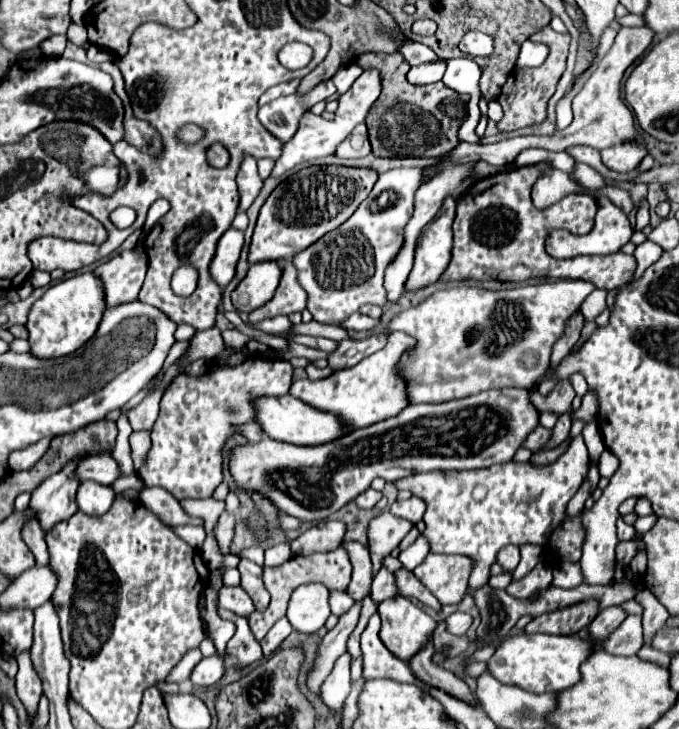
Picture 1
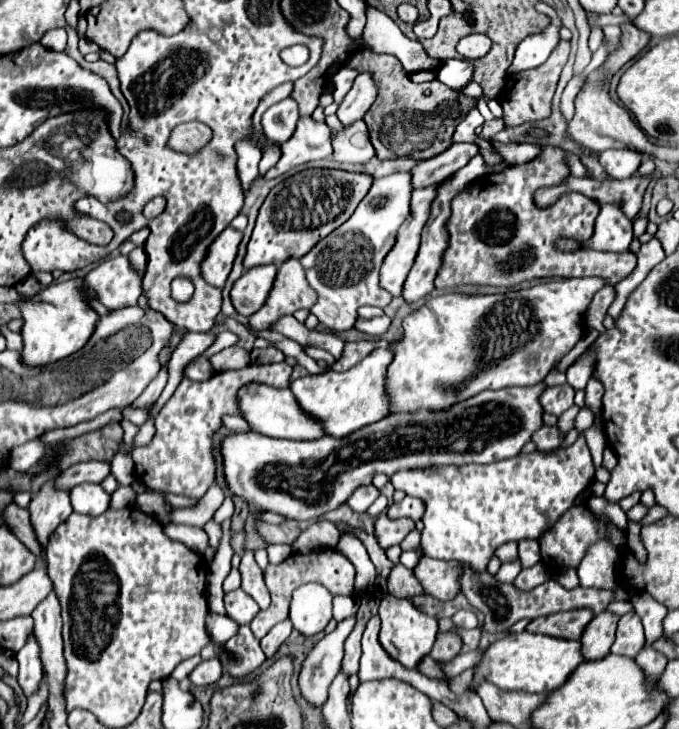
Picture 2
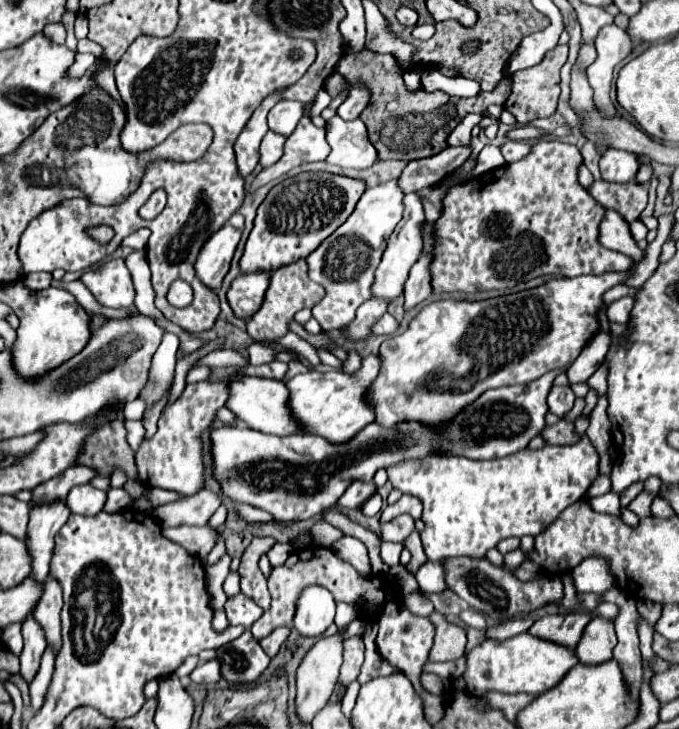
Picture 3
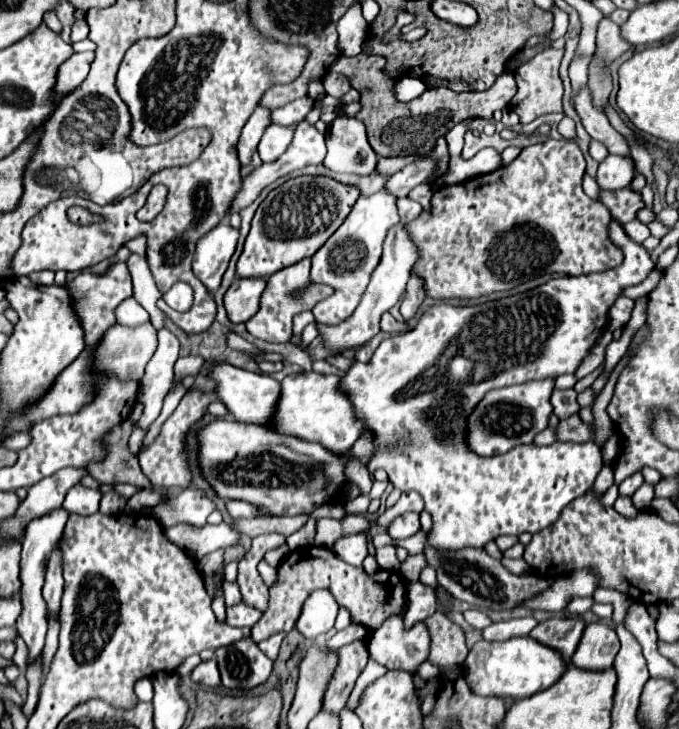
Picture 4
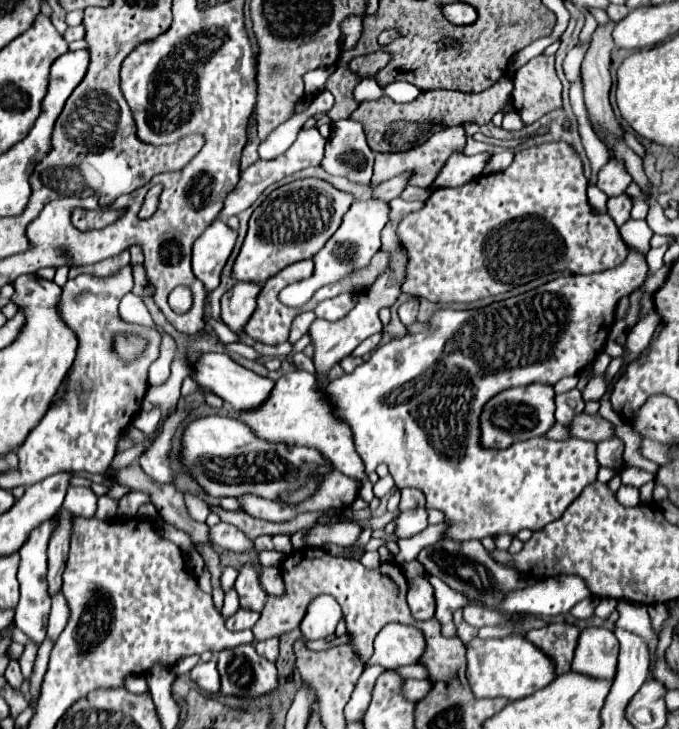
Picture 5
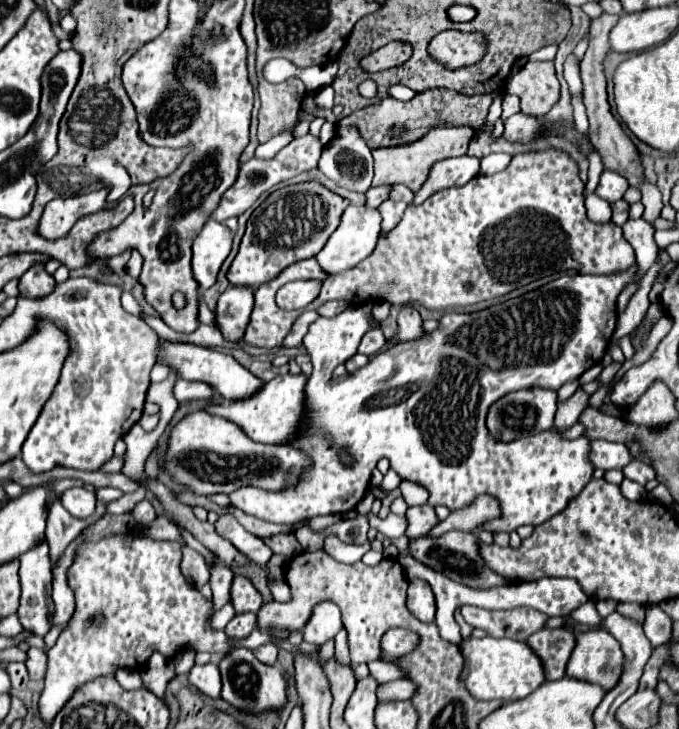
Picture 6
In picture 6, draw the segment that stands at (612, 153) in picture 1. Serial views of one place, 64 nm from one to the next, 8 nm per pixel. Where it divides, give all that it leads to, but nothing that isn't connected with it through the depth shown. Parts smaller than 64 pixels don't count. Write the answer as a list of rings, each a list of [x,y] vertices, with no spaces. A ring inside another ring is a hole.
[[[604,170],[602,176],[600,176],[600,184],[596,188],[596,194],[600,198],[604,198],[606,202],[614,204],[616,200],[620,200],[624,196],[626,190],[628,190],[628,182],[620,174],[610,172],[610,170]]]

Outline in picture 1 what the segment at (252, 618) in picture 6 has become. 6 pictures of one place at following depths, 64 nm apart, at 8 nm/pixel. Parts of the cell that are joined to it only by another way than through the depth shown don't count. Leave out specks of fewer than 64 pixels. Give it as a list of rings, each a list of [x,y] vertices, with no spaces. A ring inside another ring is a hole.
[[[222,586],[220,594],[218,594],[218,604],[242,618],[248,618],[256,610],[252,598],[240,586],[236,586],[236,588]]]

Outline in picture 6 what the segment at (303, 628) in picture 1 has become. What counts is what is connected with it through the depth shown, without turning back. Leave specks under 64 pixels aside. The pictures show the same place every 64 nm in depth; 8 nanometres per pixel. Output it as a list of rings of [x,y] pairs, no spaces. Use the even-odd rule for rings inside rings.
[[[324,602],[314,608],[312,618],[304,626],[304,640],[320,648],[328,640],[332,640],[340,632],[340,628],[340,610],[332,602]]]

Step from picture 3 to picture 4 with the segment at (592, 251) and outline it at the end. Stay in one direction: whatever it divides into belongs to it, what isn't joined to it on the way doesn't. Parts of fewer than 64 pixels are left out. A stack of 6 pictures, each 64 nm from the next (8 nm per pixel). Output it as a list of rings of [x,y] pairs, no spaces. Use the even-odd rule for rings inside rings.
[[[550,138],[544,143],[532,144],[522,148],[520,156],[508,166],[502,166],[502,168],[498,168],[490,174],[484,174],[484,176],[476,176],[476,178],[472,178],[464,184],[442,186],[440,190],[436,190],[436,194],[432,196],[432,206],[428,210],[422,210],[422,214],[406,226],[406,232],[408,232],[410,240],[418,248],[418,260],[412,266],[412,272],[420,280],[424,280],[426,296],[436,298],[436,300],[480,298],[480,296],[486,296],[486,294],[492,294],[492,292],[502,292],[502,290],[516,288],[518,284],[522,284],[526,280],[532,280],[536,276],[542,276],[542,274],[562,272],[562,274],[576,276],[576,274],[592,274],[592,272],[602,272],[602,270],[610,270],[614,266],[620,266],[622,260],[624,260],[624,254],[608,236],[608,226],[610,226],[610,220],[612,220],[610,212],[600,201],[592,200],[582,190],[584,168],[586,168],[584,156],[582,156],[582,152],[580,152],[580,148],[574,140],[564,140],[564,138],[562,140],[552,140]],[[526,224],[532,226],[532,232],[526,232]]]

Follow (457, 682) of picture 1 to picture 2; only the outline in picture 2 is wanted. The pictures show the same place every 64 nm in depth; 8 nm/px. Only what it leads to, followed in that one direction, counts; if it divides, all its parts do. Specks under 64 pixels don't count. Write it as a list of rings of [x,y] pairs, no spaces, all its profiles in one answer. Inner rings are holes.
[[[426,656],[426,658],[420,662],[420,668],[418,668],[418,670],[424,672],[426,676],[430,676],[430,678],[444,678],[438,662],[434,662],[430,656]]]

